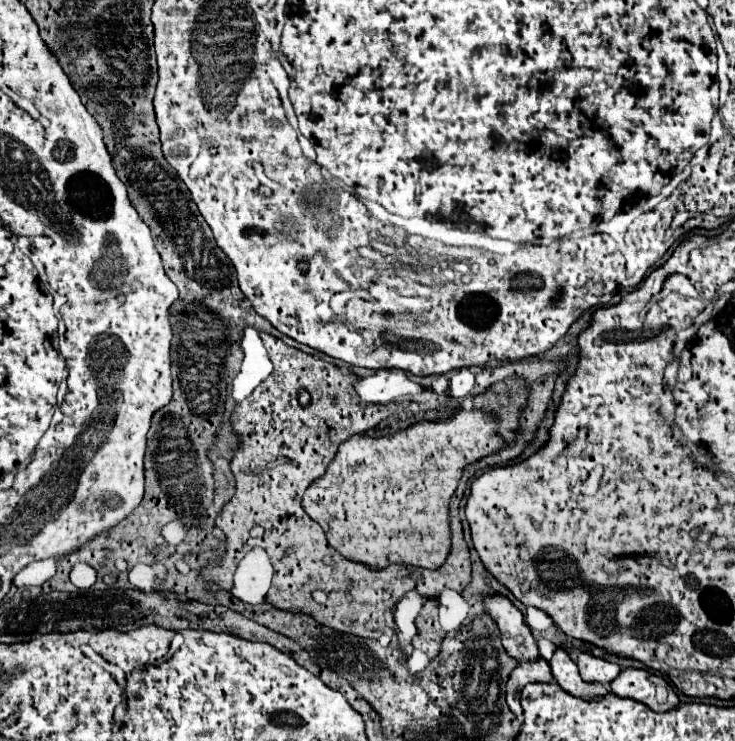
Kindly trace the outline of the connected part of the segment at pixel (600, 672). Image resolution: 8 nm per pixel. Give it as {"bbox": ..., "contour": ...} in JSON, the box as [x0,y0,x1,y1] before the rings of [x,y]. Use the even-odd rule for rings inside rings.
{"bbox":[577,652,621,684],"contour":[[[587,652],[577,654],[577,666],[581,670],[583,680],[601,682],[601,684],[609,684],[621,670],[617,664],[611,664],[609,660],[593,656],[593,654],[587,654]]]}

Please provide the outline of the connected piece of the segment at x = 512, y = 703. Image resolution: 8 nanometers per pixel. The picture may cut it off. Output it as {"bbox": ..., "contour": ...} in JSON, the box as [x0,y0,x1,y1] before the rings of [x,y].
{"bbox":[507,658,553,714],"contour":[[[539,658],[535,662],[519,662],[507,680],[507,704],[513,710],[513,714],[521,714],[519,692],[525,684],[551,682],[551,680],[553,680],[553,674],[551,674],[551,668],[545,658]]]}

